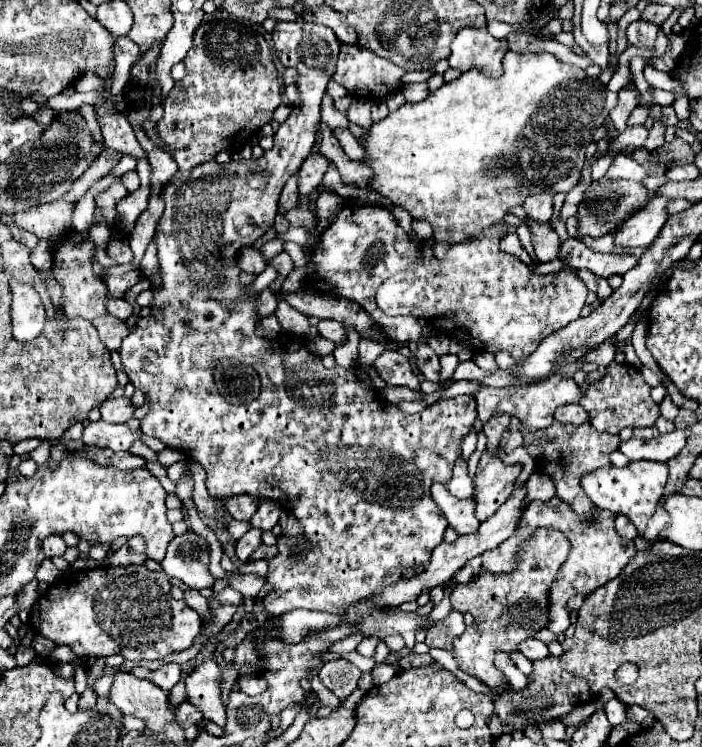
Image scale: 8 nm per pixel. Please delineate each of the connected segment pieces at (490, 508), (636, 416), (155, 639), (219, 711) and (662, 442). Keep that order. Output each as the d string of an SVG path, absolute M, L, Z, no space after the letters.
M484 451L478 473L474 477L474 501L476 501L476 517L478 521L486 521L492 517L498 507L510 497L514 483L522 471L522 465L506 465L496 455Z
M612 362L606 374L596 385L586 387L580 405L588 411L590 423L598 431L620 433L624 427L652 427L660 415L658 403L650 397L650 387L646 385L640 370L628 363Z
M126 565L126 567L102 567L102 569L88 569L88 571L74 571L74 573L64 573L58 577L58 581L38 599L38 603L34 605L32 609L32 615L30 615L30 627L52 639L56 645L70 645L74 649L74 653L78 653L80 657L108 657L108 655L122 655L124 659L128 661L134 661L134 663L142 663L142 661L158 661L158 659L164 659L168 653L174 653L174 651L184 651L192 645L194 637L200 633L200 615L190 609L186 603L180 603L180 601L174 601L174 599L164 599L166 593L168 593L170 585L166 581L166 577L162 579L156 571L150 571L146 565Z
M210 659L198 665L184 679L184 683L188 691L188 701L194 703L200 713L210 713L210 721L224 729L226 715L220 701L220 667L216 665L216 661Z
M676 429L666 435L658 435L656 439L628 439L620 443L620 451L630 459L648 459L648 461L660 461L666 463L668 459L676 457L680 449L686 445L686 433Z

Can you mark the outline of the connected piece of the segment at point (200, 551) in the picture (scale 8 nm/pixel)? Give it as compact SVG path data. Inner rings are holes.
M194 531L174 537L160 565L168 577L176 577L192 589L214 585L214 577L208 573L208 545Z

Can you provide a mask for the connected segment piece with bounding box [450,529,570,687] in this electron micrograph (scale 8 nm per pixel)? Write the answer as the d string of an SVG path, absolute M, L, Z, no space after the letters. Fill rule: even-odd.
M538 529L536 535L524 543L520 553L518 569L510 575L490 575L480 573L474 581L466 585L456 585L450 601L460 613L468 611L480 619L480 627L466 627L466 631L454 639L454 659L458 667L486 683L488 687L498 687L506 683L506 677L492 665L494 651L516 651L518 643L532 637L536 631L544 629L548 623L548 589L558 573L560 565L566 561L570 543L560 531Z

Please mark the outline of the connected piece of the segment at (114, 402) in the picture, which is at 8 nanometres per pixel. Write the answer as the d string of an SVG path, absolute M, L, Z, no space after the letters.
M110 397L100 405L102 421L106 423L126 423L134 415L134 407L126 397Z

